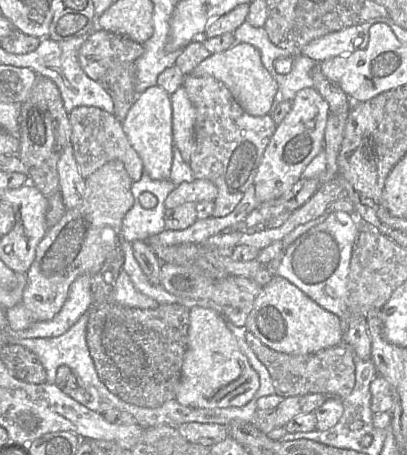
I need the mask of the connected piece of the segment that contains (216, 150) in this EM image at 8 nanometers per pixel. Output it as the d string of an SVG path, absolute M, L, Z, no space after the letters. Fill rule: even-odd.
M185 75L182 85L196 110L196 147L190 166L196 179L213 182L218 194L211 217L224 217L239 204L254 178L277 125L270 115L251 116L237 103L229 89L212 76Z

